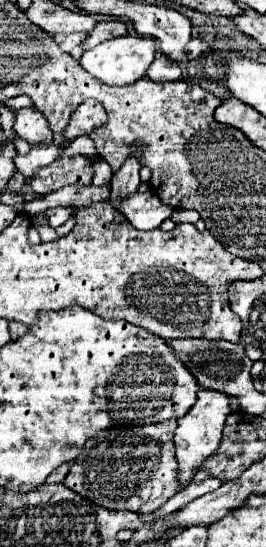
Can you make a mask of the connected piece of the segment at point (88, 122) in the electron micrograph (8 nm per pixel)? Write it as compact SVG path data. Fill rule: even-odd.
M83 100L79 104L79 108L75 110L75 114L71 116L71 122L65 126L65 140L67 142L63 146L67 146L71 142L71 138L89 136L91 128L97 128L103 124L107 124L107 114L105 114L103 106L97 100ZM79 128L87 128L87 132L79 130Z

